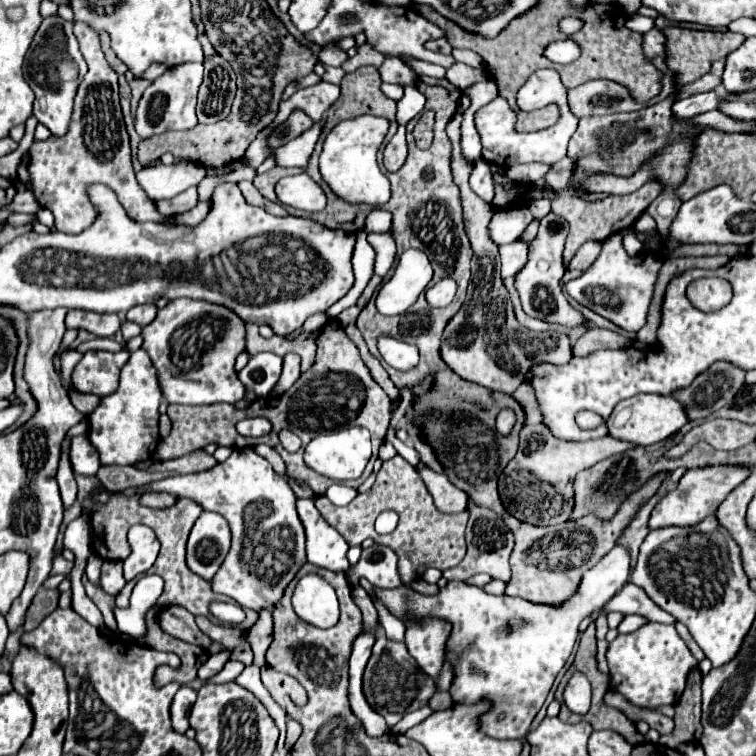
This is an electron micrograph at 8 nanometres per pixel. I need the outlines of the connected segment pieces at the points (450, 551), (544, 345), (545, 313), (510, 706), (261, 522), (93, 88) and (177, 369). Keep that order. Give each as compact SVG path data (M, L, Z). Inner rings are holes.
M394 456L392 460L386 460L382 464L382 470L376 476L374 486L366 494L358 494L348 506L338 508L326 498L320 495L315 502L322 518L338 530L342 538L350 546L360 546L366 538L374 538L374 542L384 544L396 552L400 558L398 562L398 572L404 582L414 582L418 580L426 568L438 568L438 570L448 570L456 566L462 556L464 556L464 528L468 520L468 512L456 514L456 516L446 516L442 512L434 512L430 492L424 488L424 480L420 474L410 468L410 464L402 456ZM384 510L394 510L400 516L400 522L392 534L380 536L374 530L374 520L380 512Z
M498 262L472 266L466 304L448 322L442 336L440 354L444 362L464 380L506 394L512 394L524 382L524 374L528 374L532 366L540 362L558 366L566 364L572 358L572 350L564 334L560 336L556 332L538 334L522 328L520 324L514 324L514 312L510 312L510 294L502 282Z
M548 214L540 220L540 228L538 228L538 236L532 240L530 244L530 254L528 254L528 264L524 266L522 272L518 272L516 278L516 288L520 292L520 300L524 306L524 312L532 318L544 320L544 322L554 322L554 324L562 324L566 328L578 328L578 326L586 326L592 328L594 324L590 324L582 312L578 312L576 308L570 306L570 302L566 300L566 294L560 288L560 280L564 274L564 266L562 266L562 250L564 250L564 242L568 236L568 222L556 214Z
M616 544L594 568L584 572L578 592L562 606L540 606L524 598L492 596L466 582L448 582L436 596L424 596L408 588L376 588L376 594L400 620L404 620L404 614L412 614L416 618L438 616L452 622L446 654L454 666L452 700L472 704L478 698L490 698L494 710L484 714L482 732L492 738L524 738L558 672L572 654L578 640L578 624L604 606L628 580L630 552L626 546ZM502 712L504 720L496 722L496 716Z
M252 448L234 450L226 462L210 470L172 476L142 488L128 488L124 494L144 494L148 490L170 492L176 498L192 498L204 510L218 512L228 520L232 546L212 578L212 590L234 598L240 606L252 608L258 614L262 610L272 612L286 586L306 564L304 526L300 526L296 514L296 494L290 484L272 470L268 460L260 458Z
M76 22L74 34L80 42L84 60L88 62L88 74L78 88L68 134L64 138L50 136L46 142L34 142L30 148L28 174L32 192L40 206L54 214L56 230L64 234L80 234L92 226L92 220L96 220L96 206L92 206L88 198L88 186L92 182L108 186L134 222L164 222L168 218L156 210L156 204L144 194L144 190L140 190L134 178L130 140L118 102L118 76L104 58L98 32L84 26L84 22Z
M192 298L172 300L168 302L168 306L158 310L154 322L144 326L142 338L144 338L142 348L150 354L158 370L160 388L168 404L216 404L216 402L234 404L244 398L246 388L234 372L234 362L238 354L246 352L246 322L226 306L210 304L204 300L192 300Z

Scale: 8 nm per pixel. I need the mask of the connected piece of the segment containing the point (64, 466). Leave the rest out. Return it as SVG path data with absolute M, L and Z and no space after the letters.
M66 436L62 442L62 456L60 456L60 466L58 466L58 486L60 486L60 494L62 494L62 502L66 508L70 508L74 504L77 496L77 483L74 470L70 466L70 458L68 458L68 444L70 438Z

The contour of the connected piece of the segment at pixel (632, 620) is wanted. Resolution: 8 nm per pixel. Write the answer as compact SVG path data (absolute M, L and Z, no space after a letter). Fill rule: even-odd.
M626 616L622 620L622 624L618 626L618 632L620 634L630 634L630 632L642 628L644 624L648 624L648 618L644 618L644 616Z

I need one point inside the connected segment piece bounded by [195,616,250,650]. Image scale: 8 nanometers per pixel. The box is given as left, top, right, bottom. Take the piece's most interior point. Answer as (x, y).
(229, 636)

